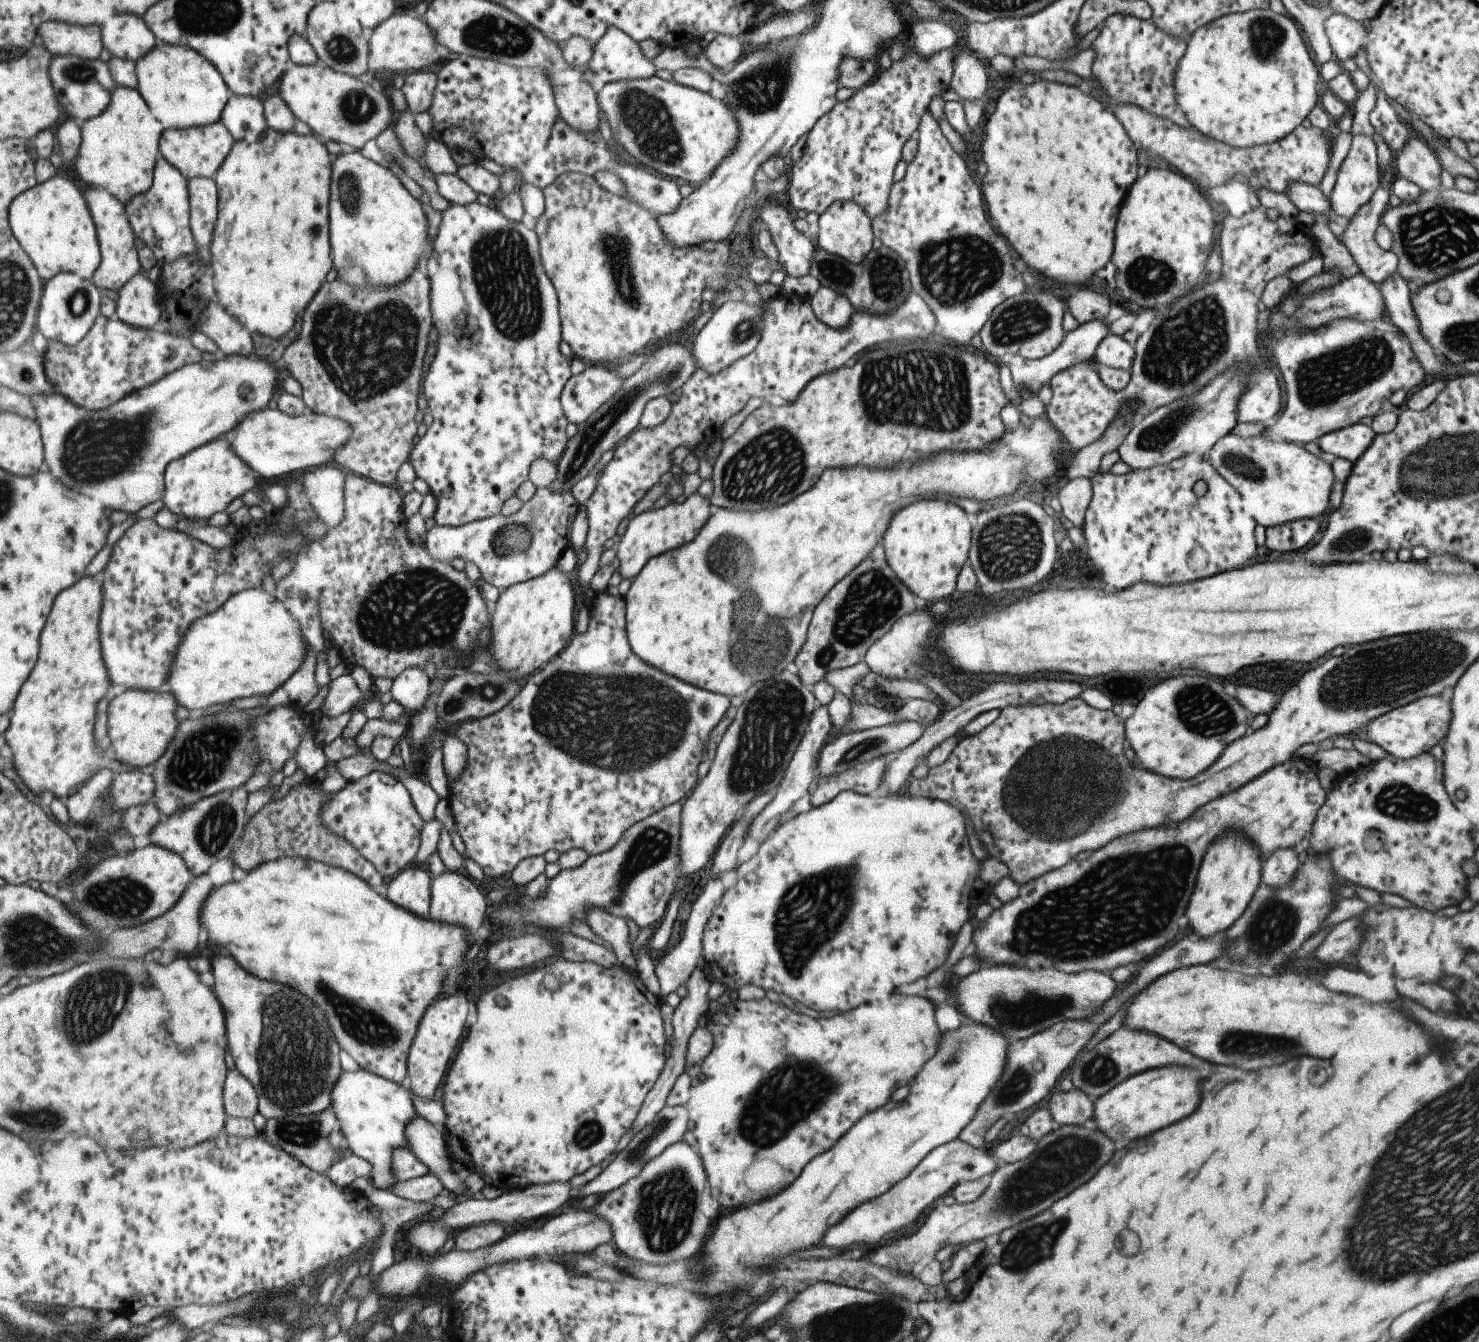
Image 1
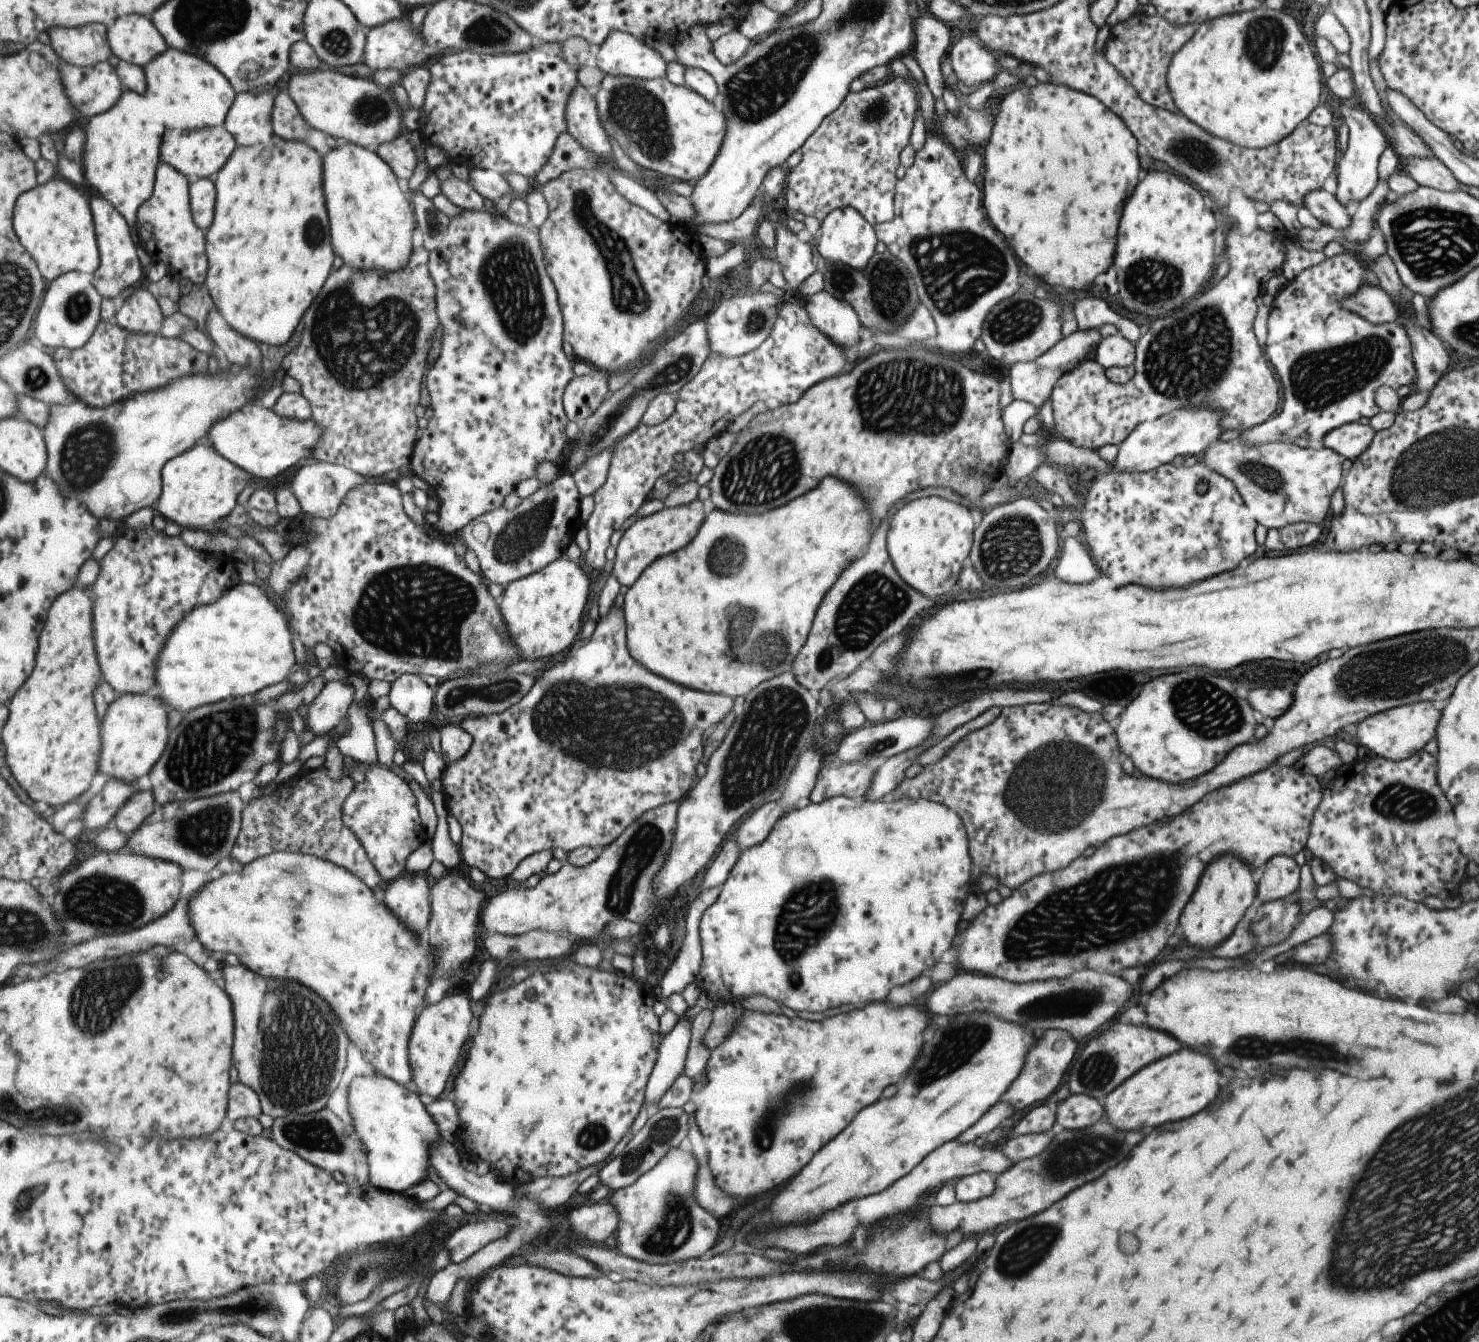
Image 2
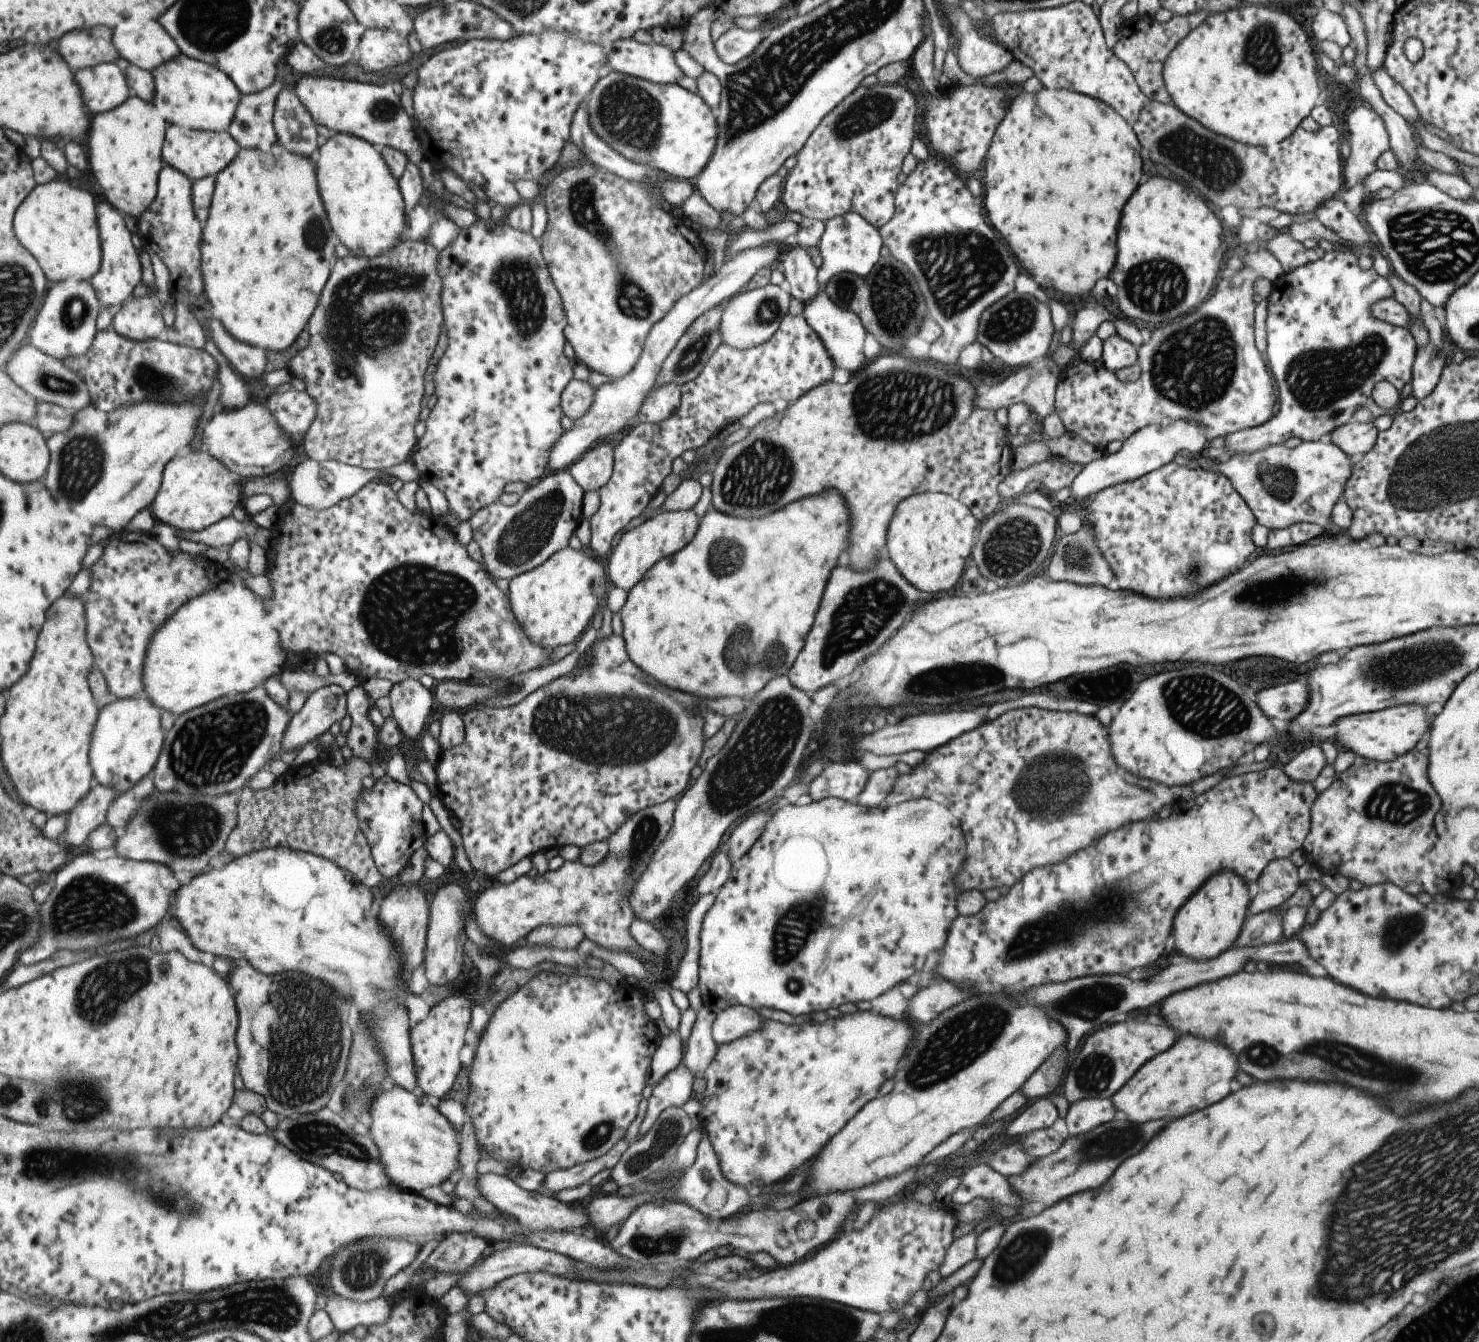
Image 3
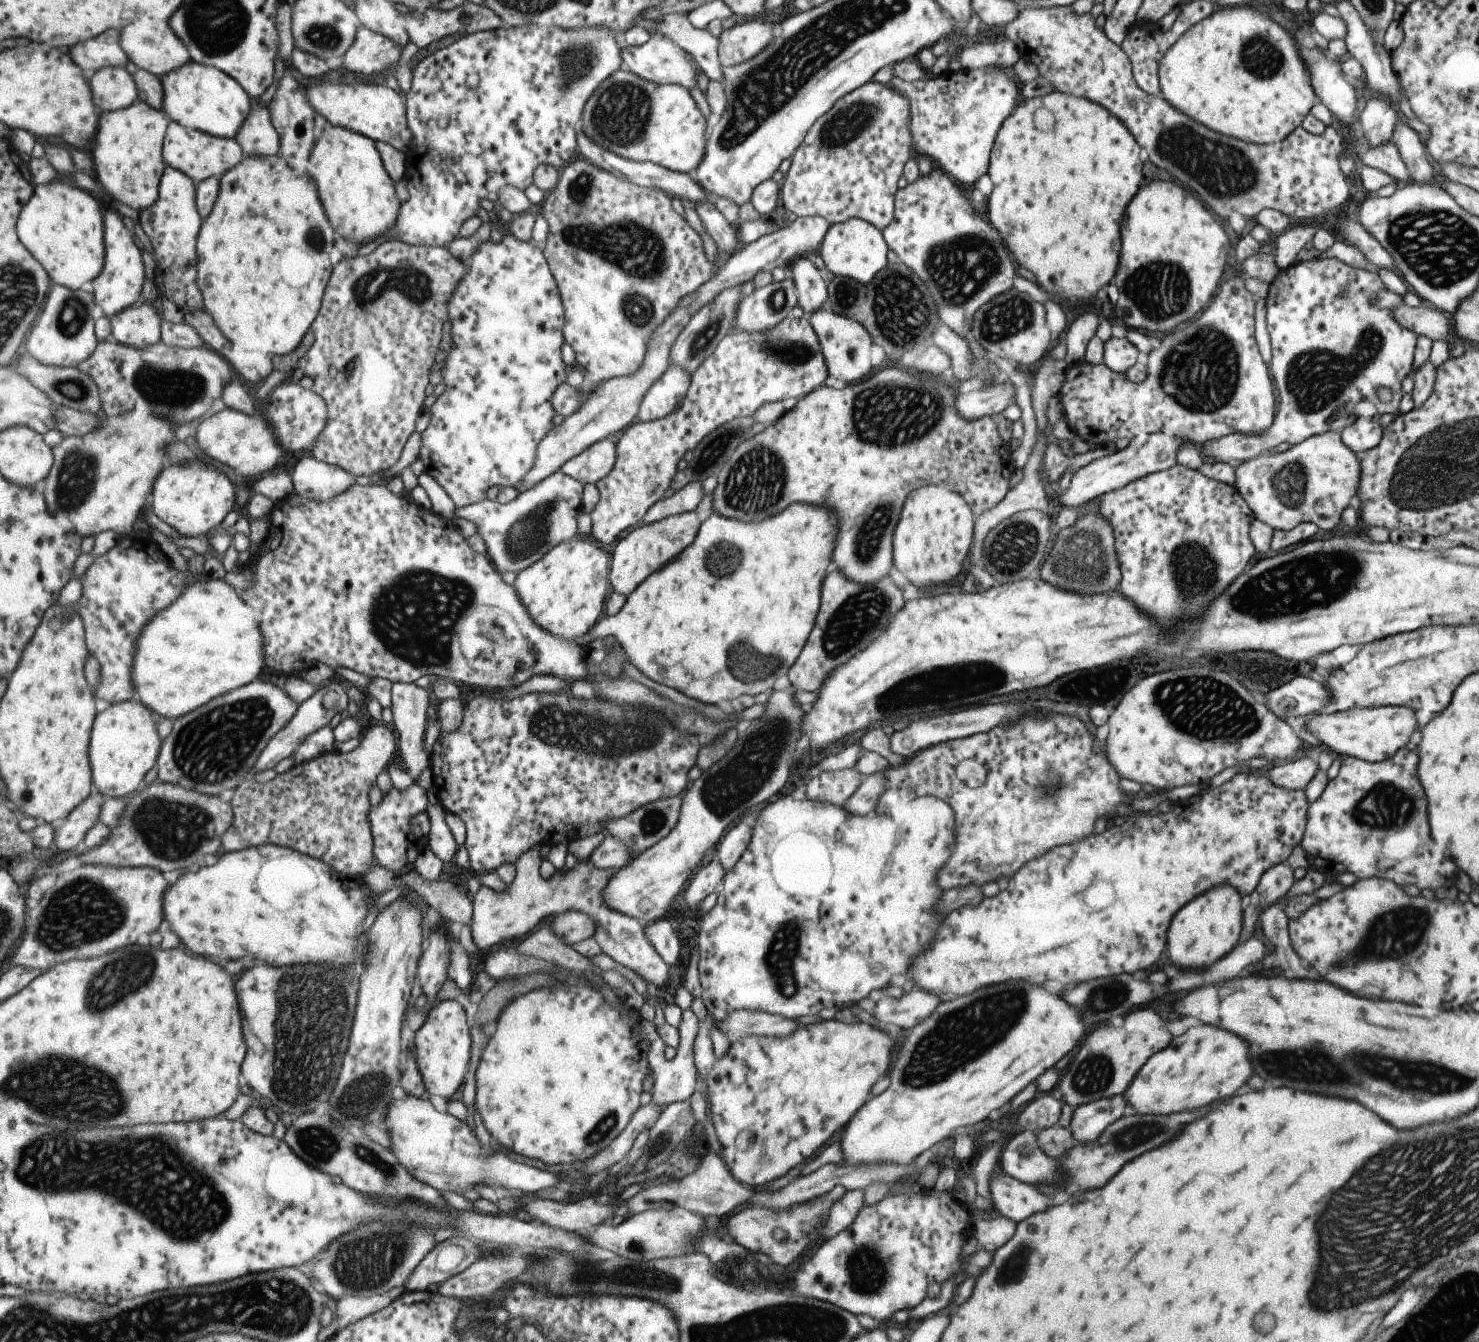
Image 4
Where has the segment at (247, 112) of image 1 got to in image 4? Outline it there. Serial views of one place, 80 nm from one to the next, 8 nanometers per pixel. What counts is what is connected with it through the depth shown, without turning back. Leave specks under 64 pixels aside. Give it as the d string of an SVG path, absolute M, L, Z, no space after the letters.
M252 97L251 110L235 140L243 147L245 156L274 155L280 150L280 134L275 128L269 107L259 97Z

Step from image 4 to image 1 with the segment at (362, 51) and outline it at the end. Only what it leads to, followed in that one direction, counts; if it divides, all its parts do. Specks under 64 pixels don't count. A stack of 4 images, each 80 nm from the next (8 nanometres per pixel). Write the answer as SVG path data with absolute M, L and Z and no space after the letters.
M397 11L387 20L380 22L373 30L369 41L369 73L379 73L381 70L389 72L413 72L425 70L433 62L445 58L445 53L440 49L432 28L418 17L411 17L404 12Z

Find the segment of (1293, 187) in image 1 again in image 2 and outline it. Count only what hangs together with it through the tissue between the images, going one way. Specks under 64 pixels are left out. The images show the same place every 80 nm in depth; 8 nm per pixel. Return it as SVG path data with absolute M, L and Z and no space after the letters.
M1323 189L1313 190L1313 192L1307 192L1303 198L1305 198L1303 207L1321 224L1334 230L1343 230L1350 225L1351 216L1332 194L1328 194Z

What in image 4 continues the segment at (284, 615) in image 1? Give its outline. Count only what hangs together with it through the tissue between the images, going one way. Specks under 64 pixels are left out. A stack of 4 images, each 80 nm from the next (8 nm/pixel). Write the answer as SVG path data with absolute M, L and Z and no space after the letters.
M204 579L190 585L173 605L146 626L134 660L134 683L138 694L157 716L178 719L214 698L241 689L268 672L265 662L265 632L258 612L237 590L222 579Z

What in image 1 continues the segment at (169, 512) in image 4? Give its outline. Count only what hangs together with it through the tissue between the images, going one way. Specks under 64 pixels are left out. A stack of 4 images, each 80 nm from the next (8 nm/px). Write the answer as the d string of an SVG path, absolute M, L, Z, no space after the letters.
M219 437L174 460L166 468L166 492L163 496L165 507L175 514L181 514L183 518L211 518L217 512L225 512L235 498L241 498L247 491L252 491L259 484L259 475L234 451L225 437Z

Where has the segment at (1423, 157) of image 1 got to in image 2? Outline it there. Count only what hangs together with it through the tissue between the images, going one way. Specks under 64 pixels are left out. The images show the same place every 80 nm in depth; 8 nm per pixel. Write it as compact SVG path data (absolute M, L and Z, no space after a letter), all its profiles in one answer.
M1436 157L1403 159L1400 168L1403 168L1418 186L1441 192L1459 190L1459 182L1455 180L1455 176Z

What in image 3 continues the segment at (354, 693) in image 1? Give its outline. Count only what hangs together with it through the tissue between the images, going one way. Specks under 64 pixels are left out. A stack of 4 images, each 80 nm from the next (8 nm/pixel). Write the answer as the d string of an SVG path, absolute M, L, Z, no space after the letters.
M338 685L321 687L308 695L304 707L290 720L282 752L299 750L325 732L334 732L345 716L345 691Z

